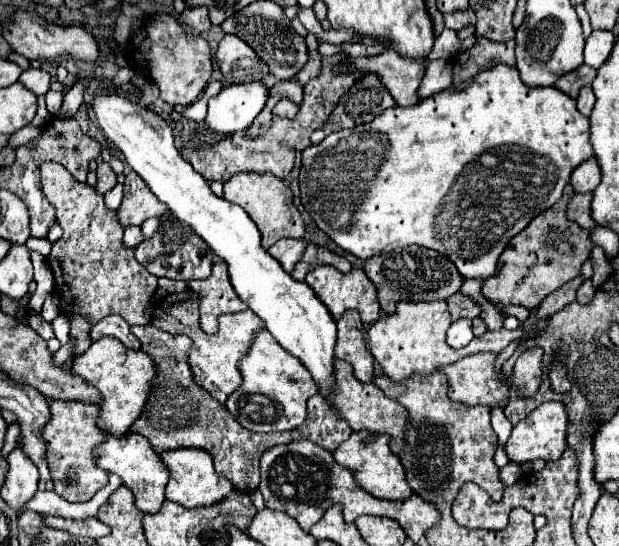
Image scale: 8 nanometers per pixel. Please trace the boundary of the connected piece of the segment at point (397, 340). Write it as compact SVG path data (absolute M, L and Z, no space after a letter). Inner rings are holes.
M400 302L396 306L396 312L390 316L382 316L376 320L370 330L368 330L368 344L374 360L380 364L382 374L388 376L390 380L406 380L408 376L420 374L432 374L440 370L442 366L454 364L456 360L468 356L468 354L478 354L478 352L502 352L512 340L522 338L524 332L522 328L508 332L502 328L500 332L486 332L480 338L474 338L466 348L448 348L446 342L446 330L450 326L450 314L446 308L446 302Z

